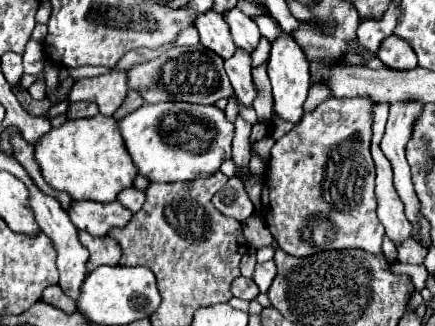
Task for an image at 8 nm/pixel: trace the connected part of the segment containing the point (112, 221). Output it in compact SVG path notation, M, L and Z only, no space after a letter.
M72 201L70 219L76 229L88 231L94 237L104 237L110 229L124 227L132 219L132 213L124 209L120 201Z

